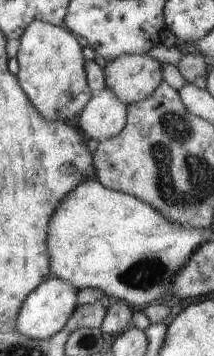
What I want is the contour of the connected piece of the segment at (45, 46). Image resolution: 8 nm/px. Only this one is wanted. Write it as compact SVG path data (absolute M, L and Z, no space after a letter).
M36 20L24 30L19 40L20 47L16 54L19 72L16 78L32 106L48 120L74 121L94 95L87 84L86 60L76 36L64 26Z

